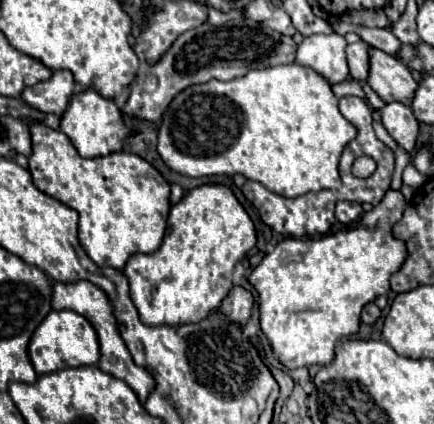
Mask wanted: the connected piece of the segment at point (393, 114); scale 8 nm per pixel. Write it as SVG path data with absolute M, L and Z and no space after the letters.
M400 102L386 104L382 110L382 124L400 148L404 148L406 152L412 152L416 148L418 120L414 118L414 114L408 106L404 106Z

